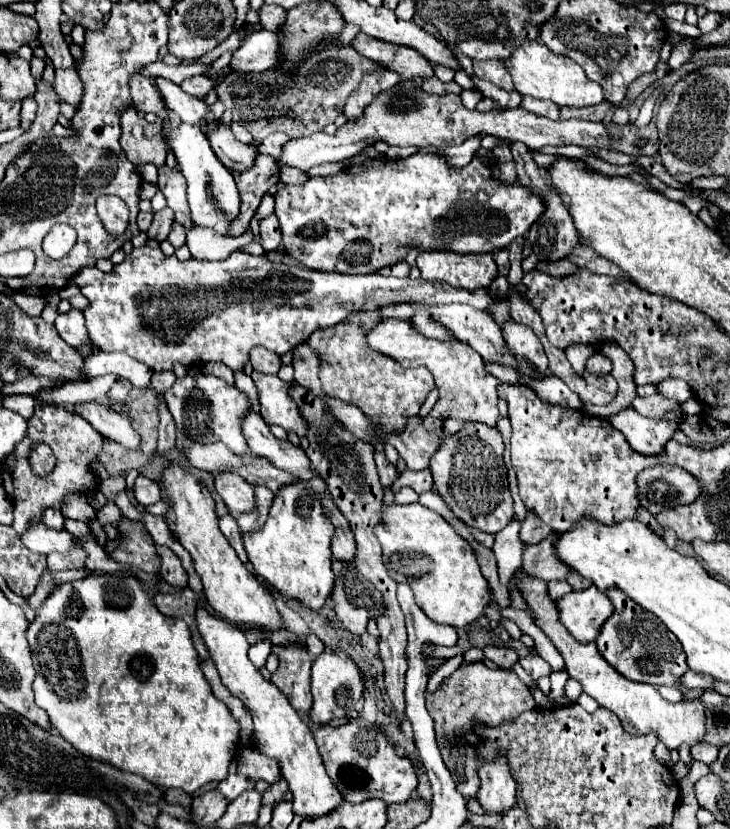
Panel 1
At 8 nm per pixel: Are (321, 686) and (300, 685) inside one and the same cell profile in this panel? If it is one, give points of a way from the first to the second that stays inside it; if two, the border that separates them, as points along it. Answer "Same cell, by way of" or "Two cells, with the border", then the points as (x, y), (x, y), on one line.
Two cells, with the border (307, 721), (308, 715), (310, 714), (313, 705), (313, 695), (311, 692), (311, 668), (313, 665), (313, 658)

